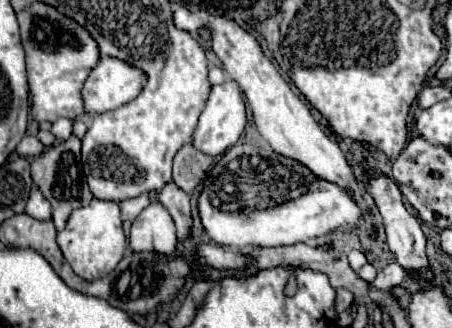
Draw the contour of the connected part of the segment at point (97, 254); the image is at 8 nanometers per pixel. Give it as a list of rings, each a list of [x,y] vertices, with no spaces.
[[[93,198],[87,206],[71,212],[65,230],[57,234],[57,244],[79,278],[95,280],[107,276],[119,264],[127,250],[127,238],[121,228],[119,206],[109,200]]]

